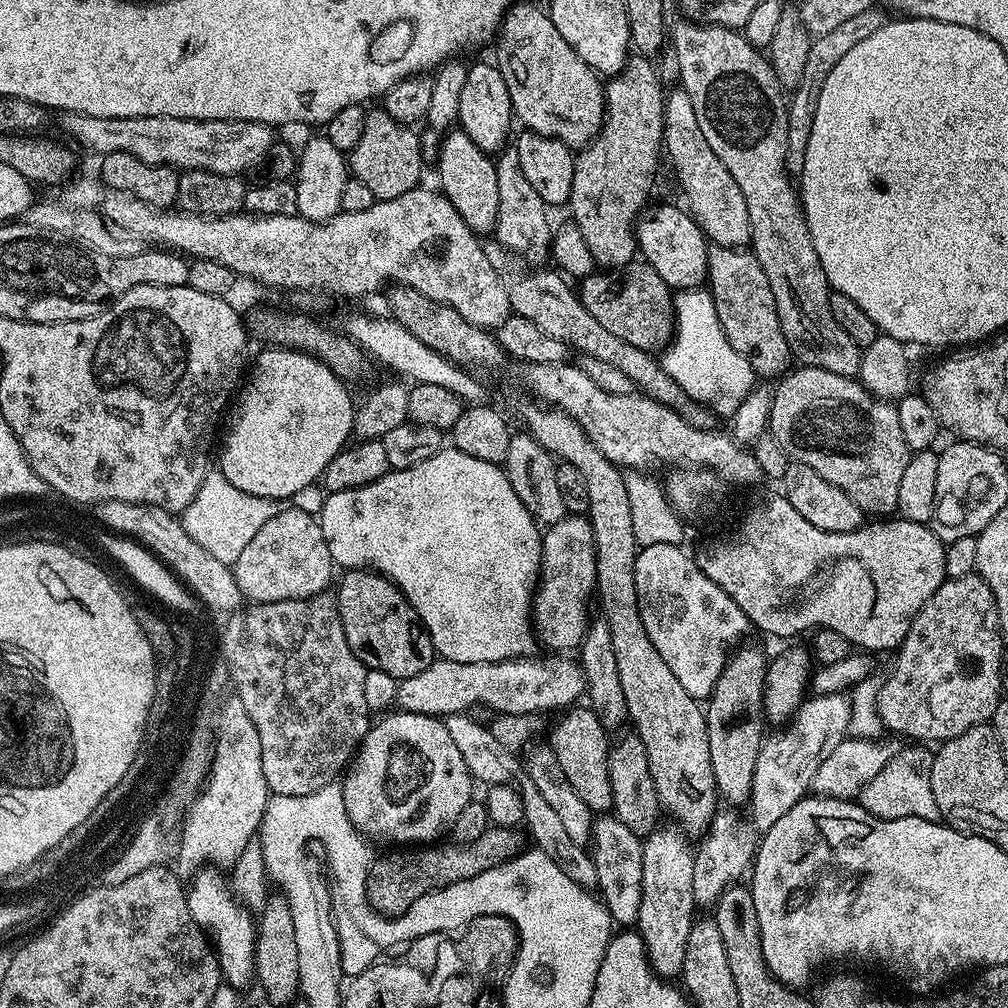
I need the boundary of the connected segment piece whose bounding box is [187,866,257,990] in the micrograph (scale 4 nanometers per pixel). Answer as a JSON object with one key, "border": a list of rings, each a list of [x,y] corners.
{"border":[[[212,866],[201,868],[191,877],[187,894],[190,914],[194,922],[198,922],[198,926],[210,937],[219,958],[223,979],[231,987],[243,989],[242,986],[254,978],[257,921],[253,913],[234,895],[225,873]]]}

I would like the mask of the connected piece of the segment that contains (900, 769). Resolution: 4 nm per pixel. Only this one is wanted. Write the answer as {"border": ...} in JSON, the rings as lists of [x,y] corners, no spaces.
{"border":[[[910,744],[908,748],[901,747],[894,758],[876,774],[860,792],[858,802],[872,816],[880,820],[894,818],[916,817],[924,821],[938,822],[940,811],[934,800],[930,787],[930,770],[933,768],[933,751],[922,744]]]}

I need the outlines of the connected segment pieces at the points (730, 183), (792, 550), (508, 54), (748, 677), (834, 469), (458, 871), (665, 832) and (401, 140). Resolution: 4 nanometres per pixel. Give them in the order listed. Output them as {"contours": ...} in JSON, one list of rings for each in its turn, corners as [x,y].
{"contours":[[[[679,86],[673,87],[664,97],[664,139],[663,147],[666,156],[672,159],[676,172],[680,175],[680,184],[684,187],[684,196],[688,199],[687,211],[692,213],[696,219],[696,225],[704,232],[709,241],[715,246],[726,246],[727,248],[747,249],[752,243],[752,231],[750,230],[750,213],[746,211],[746,198],[742,198],[742,190],[738,190],[738,182],[734,182],[730,170],[722,166],[722,161],[714,150],[706,142],[702,135],[702,129],[698,126],[698,117],[694,114],[694,105],[690,102],[690,94]]],[[[776,494],[754,505],[733,536],[706,541],[694,552],[694,559],[702,574],[722,586],[762,631],[772,636],[796,636],[807,628],[829,628],[838,630],[857,649],[877,654],[899,649],[912,620],[944,585],[945,547],[929,525],[899,518],[884,518],[876,525],[868,522],[852,532],[818,530],[814,522],[806,522],[790,506],[784,495]]],[[[513,3],[500,23],[500,30],[495,37],[497,44],[494,63],[500,69],[502,78],[506,78],[506,90],[510,90],[510,102],[515,119],[524,123],[523,127],[530,132],[537,132],[560,140],[567,148],[579,150],[585,148],[600,132],[604,124],[604,84],[601,77],[558,34],[551,16],[543,7],[536,4]]],[[[740,646],[729,656],[718,682],[714,686],[711,696],[706,701],[706,715],[708,717],[708,737],[710,738],[710,766],[714,770],[714,782],[716,791],[724,796],[729,805],[747,805],[752,794],[754,782],[754,770],[758,762],[760,746],[766,739],[764,724],[764,678],[766,669],[766,657],[756,648],[744,648]]],[[[793,367],[780,382],[772,392],[768,428],[774,439],[781,444],[789,461],[818,470],[826,482],[834,482],[838,490],[846,490],[846,494],[850,494],[850,498],[865,514],[872,515],[873,512],[876,518],[884,518],[895,513],[898,485],[902,483],[902,474],[910,455],[906,438],[902,438],[895,403],[879,400],[864,389],[859,379],[839,376],[821,368]]],[[[490,826],[482,838],[474,838],[469,844],[455,842],[429,842],[423,846],[408,846],[403,850],[392,850],[389,856],[373,859],[367,871],[367,898],[369,905],[376,910],[408,910],[418,898],[434,894],[446,886],[466,882],[486,870],[520,855],[526,844],[523,831],[516,828]]],[[[657,826],[643,841],[642,906],[635,927],[644,940],[648,963],[661,978],[674,978],[681,973],[686,958],[686,938],[690,938],[698,906],[694,902],[694,848],[679,827]]],[[[383,110],[369,111],[366,126],[362,126],[362,138],[350,153],[350,172],[358,181],[363,182],[377,200],[398,198],[421,183],[420,171],[426,167],[420,137],[415,127],[399,124]]]]}

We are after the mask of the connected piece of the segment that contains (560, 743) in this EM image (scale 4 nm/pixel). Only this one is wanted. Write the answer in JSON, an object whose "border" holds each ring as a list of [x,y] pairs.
{"border":[[[572,706],[563,713],[564,716],[552,728],[552,753],[558,758],[558,763],[566,773],[570,786],[590,806],[593,814],[608,814],[612,812],[612,787],[610,786],[610,766],[608,753],[610,751],[609,729],[596,716],[591,707]]]}

